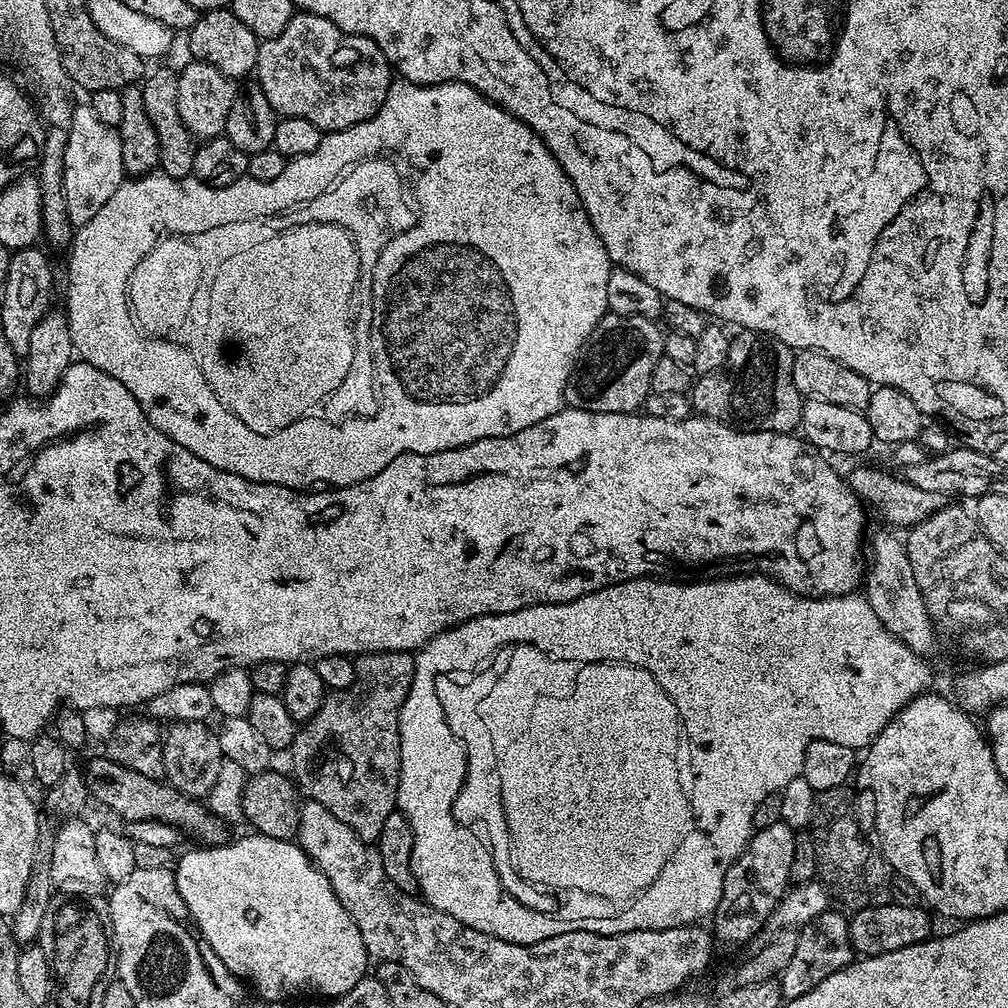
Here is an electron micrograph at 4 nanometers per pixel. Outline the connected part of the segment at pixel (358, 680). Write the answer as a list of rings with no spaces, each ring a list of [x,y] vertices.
[[[366,652],[354,663],[356,677],[349,688],[329,691],[314,715],[299,725],[290,749],[291,775],[307,799],[326,806],[358,838],[375,842],[386,818],[397,811],[400,711],[414,682],[416,658],[410,652]]]

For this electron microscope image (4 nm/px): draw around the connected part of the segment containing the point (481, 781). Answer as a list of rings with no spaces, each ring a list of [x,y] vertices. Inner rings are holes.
[[[447,677],[445,680],[439,680],[438,686],[440,700],[444,700],[444,712],[448,712],[448,720],[452,720],[452,728],[456,728],[456,732],[460,732],[460,736],[468,740],[468,752],[472,752],[472,772],[468,772],[468,784],[464,784],[464,792],[460,792],[460,800],[456,800],[456,816],[460,816],[460,820],[468,820],[468,810],[478,800],[498,790],[501,783],[493,746],[489,743],[486,726],[482,726],[478,716],[478,702],[484,700],[484,688],[488,688],[488,681],[487,678],[481,677],[476,684],[466,686],[459,679]]]

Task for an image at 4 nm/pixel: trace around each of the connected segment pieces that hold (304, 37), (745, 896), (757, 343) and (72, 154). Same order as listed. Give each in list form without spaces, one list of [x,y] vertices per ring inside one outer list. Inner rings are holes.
[[[297,11],[290,22],[286,22],[286,30],[282,30],[282,34],[260,41],[254,80],[266,94],[266,102],[270,102],[277,117],[306,118],[306,122],[314,122],[321,133],[326,133],[369,120],[382,102],[386,102],[386,94],[394,82],[394,69],[370,38],[344,32],[334,26],[334,22],[313,12]]]
[[[778,823],[753,831],[752,839],[742,854],[726,870],[722,898],[714,913],[714,936],[724,944],[744,944],[763,924],[767,925],[785,892],[789,891],[788,879],[796,864],[797,833],[785,824]]]
[[[740,330],[730,339],[730,351],[726,354],[726,362],[718,366],[718,370],[705,372],[693,383],[690,389],[692,410],[695,415],[705,420],[717,420],[730,424],[746,432],[787,432],[795,433],[800,428],[800,410],[802,397],[794,386],[792,373],[792,357],[794,349],[773,336],[765,336],[762,332]]]
[[[91,103],[73,107],[72,124],[68,128],[68,141],[64,151],[64,197],[66,214],[73,226],[90,222],[102,206],[114,195],[114,190],[124,183],[126,173],[122,166],[122,142],[115,128],[98,120]]]

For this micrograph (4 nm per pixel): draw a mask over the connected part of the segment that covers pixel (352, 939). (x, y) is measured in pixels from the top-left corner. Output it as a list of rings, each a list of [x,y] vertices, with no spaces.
[[[259,834],[251,835],[244,836],[241,840],[233,839],[227,844],[193,847],[193,852],[186,853],[181,858],[180,865],[175,865],[176,888],[180,892],[181,898],[184,899],[184,905],[188,907],[191,923],[194,925],[200,939],[210,946],[210,950],[214,950],[214,954],[218,954],[218,958],[222,958],[226,970],[233,972],[241,982],[247,985],[262,1000],[284,1002],[287,1001],[287,996],[292,996],[295,992],[309,992],[312,996],[320,996],[319,998],[335,998],[354,990],[354,986],[358,986],[358,982],[364,979],[370,968],[370,957],[366,946],[362,942],[362,934],[358,930],[354,918],[350,918],[346,906],[342,906],[338,894],[334,894],[328,879],[325,878],[323,872],[316,869],[311,858],[300,848],[299,843]]]

